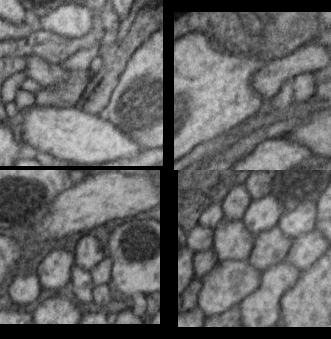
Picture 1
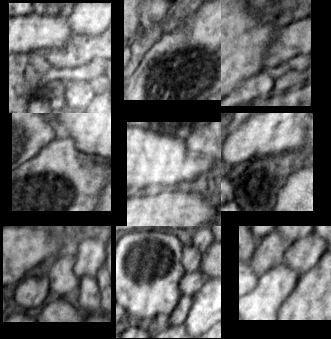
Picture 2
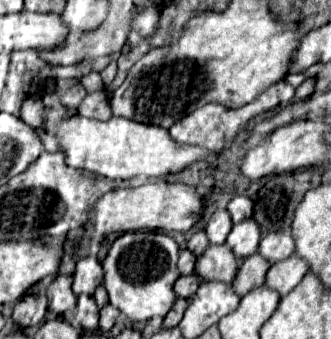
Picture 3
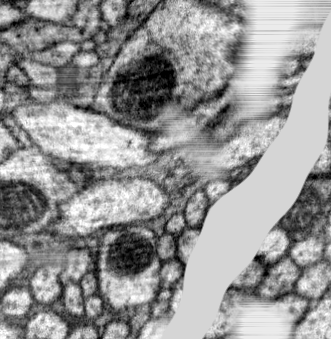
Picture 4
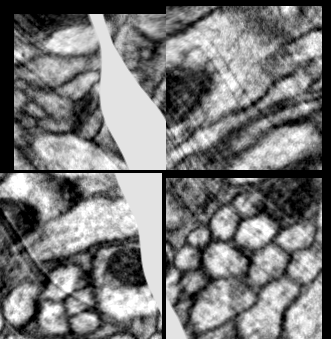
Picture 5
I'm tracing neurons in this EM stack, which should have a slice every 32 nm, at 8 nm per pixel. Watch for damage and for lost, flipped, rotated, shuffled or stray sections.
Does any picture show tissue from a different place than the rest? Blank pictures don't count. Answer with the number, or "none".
none

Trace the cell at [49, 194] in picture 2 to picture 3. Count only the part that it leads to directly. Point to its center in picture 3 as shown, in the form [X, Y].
[51, 199]

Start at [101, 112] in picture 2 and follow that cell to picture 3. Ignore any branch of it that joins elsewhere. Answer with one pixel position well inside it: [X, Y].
[97, 106]

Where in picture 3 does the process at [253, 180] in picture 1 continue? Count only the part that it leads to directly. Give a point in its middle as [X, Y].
[241, 208]

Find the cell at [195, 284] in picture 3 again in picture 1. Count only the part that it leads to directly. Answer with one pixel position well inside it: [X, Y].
[205, 260]

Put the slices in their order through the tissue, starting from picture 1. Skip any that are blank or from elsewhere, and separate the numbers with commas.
1, 5, 4, 2, 3

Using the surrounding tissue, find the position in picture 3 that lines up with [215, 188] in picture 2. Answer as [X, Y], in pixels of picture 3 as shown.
[199, 180]

